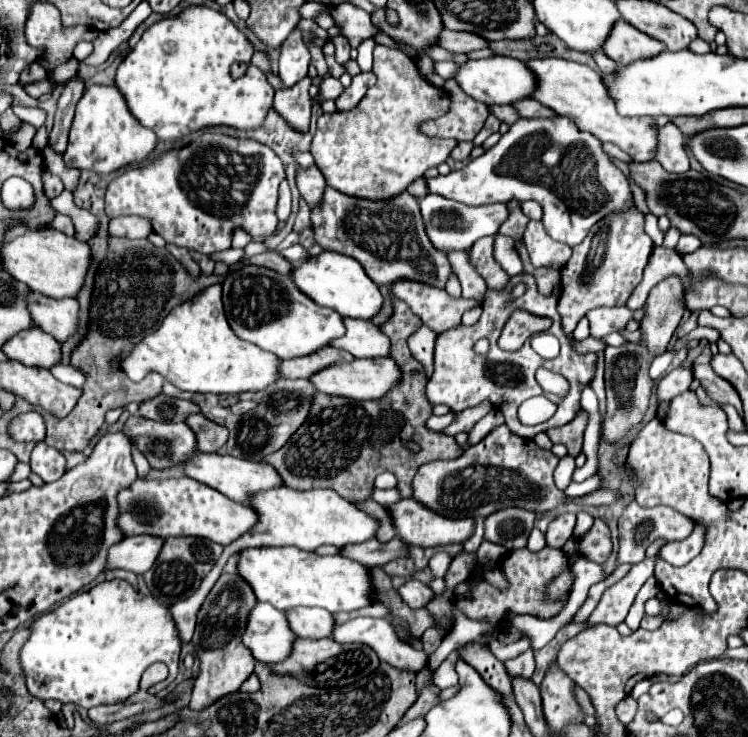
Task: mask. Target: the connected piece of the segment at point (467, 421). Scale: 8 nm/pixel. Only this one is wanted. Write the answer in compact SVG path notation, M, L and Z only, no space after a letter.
M481 402L479 406L473 406L473 408L467 408L467 410L463 410L463 412L457 412L453 424L447 426L443 432L445 432L445 434L451 434L451 436L455 436L455 434L459 434L459 432L469 432L469 430L471 430L485 414L489 414L491 410L493 410L493 406L491 406L489 402Z

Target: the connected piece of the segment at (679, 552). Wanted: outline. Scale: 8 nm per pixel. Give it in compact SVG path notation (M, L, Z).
M695 526L693 534L689 538L679 540L679 542L667 542L659 550L659 556L663 560L667 560L669 564L673 564L673 566L683 566L683 564L687 564L691 558L695 558L701 552L703 536L705 536L703 526Z

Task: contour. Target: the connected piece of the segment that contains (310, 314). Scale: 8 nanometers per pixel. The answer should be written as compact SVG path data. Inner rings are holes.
M247 264L227 274L223 282L223 304L229 326L241 340L257 344L259 348L277 354L281 360L313 354L331 346L335 338L345 334L343 316L311 302L289 276L281 276L275 270L255 264Z

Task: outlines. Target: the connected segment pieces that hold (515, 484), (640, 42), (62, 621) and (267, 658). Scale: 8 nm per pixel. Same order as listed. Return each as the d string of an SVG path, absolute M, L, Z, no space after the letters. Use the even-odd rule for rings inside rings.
M499 426L479 444L469 446L459 458L423 464L413 478L413 498L445 518L485 518L503 508L525 508L539 514L567 502L609 506L623 498L621 492L609 488L593 490L583 498L567 498L553 482L559 460L551 450L543 450L533 440L519 438L507 426Z
M617 20L603 50L609 58L613 58L619 66L629 66L639 58L653 58L655 54L663 52L663 42L655 42L651 36L635 30L631 24Z
M109 580L93 586L83 594L75 594L55 610L39 616L31 624L31 636L21 650L21 666L27 674L27 688L33 696L41 700L55 698L63 704L71 702L89 710L97 704L111 704L135 694L139 690L141 674L153 662L165 662L169 666L169 676L165 682L151 686L149 694L165 690L177 676L179 654L181 642L169 608L151 596L141 596L127 580Z
M259 602L249 614L243 644L253 652L255 660L279 664L291 654L295 638L297 636L293 634L291 626L287 626L285 614L269 604Z

